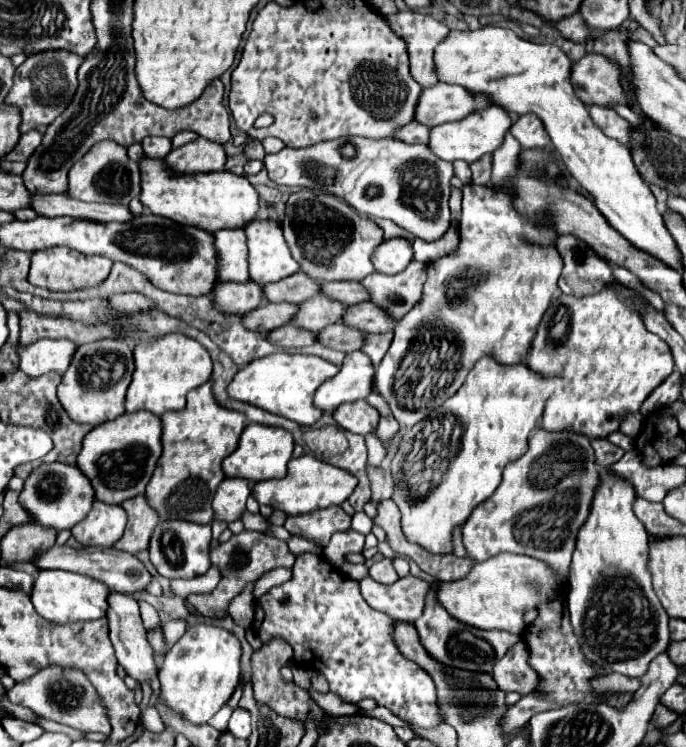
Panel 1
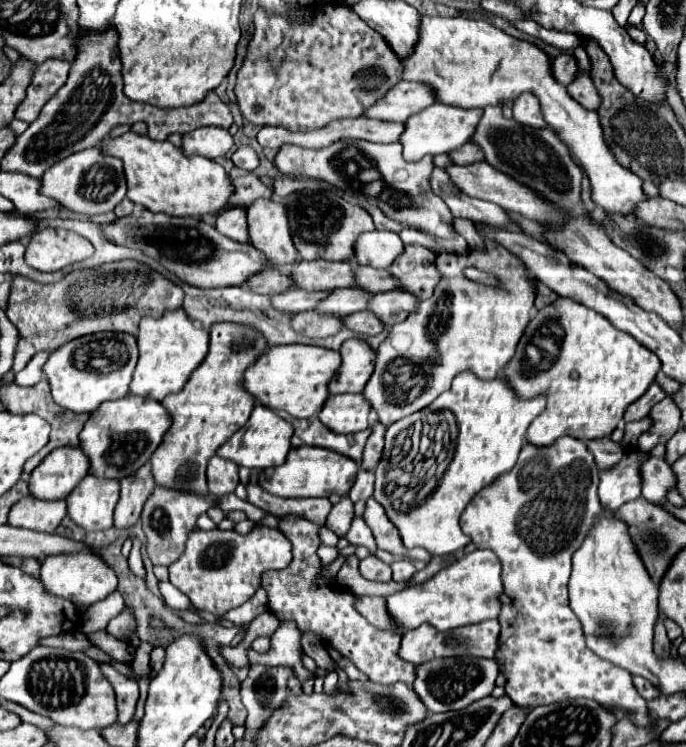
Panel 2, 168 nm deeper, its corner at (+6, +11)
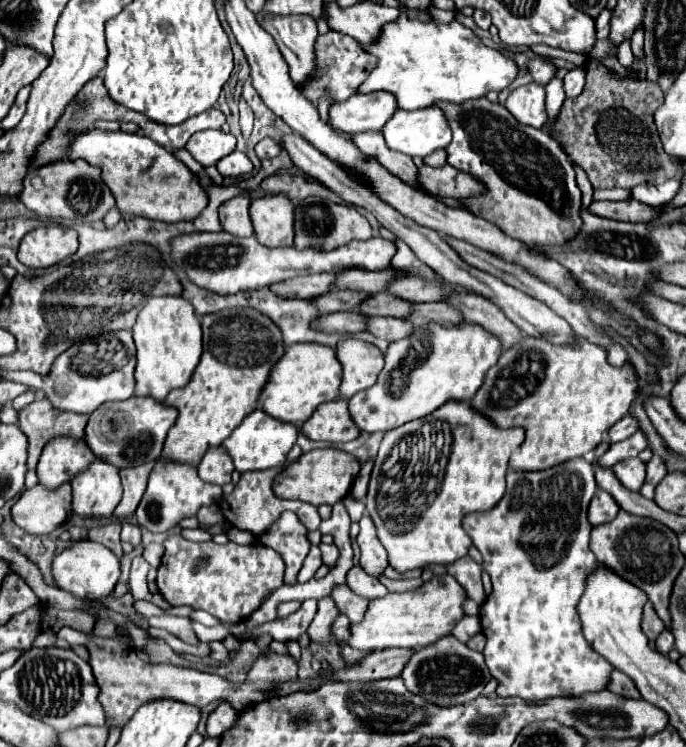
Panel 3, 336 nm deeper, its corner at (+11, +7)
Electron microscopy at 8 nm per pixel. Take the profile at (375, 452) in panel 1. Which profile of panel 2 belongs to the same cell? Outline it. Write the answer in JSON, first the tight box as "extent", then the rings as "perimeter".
{"extent":[349,469,375,503],"perimeter":[[[359,469],[357,479],[349,491],[349,499],[355,503],[359,499],[367,501],[373,495],[373,485],[375,485],[375,473],[367,471],[367,469]]]}

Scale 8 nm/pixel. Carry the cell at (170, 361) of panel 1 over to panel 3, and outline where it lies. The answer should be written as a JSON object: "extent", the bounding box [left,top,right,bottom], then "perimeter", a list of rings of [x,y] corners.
{"extent":[132,297,202,401],"perimeter":[[[152,297],[138,313],[132,327],[138,349],[136,395],[148,395],[158,401],[190,381],[202,355],[202,329],[194,307],[182,297]]]}

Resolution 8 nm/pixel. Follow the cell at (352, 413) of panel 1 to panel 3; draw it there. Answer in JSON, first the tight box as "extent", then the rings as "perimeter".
{"extent":[300,401,360,443],"perimeter":[[[330,401],[318,405],[312,417],[300,427],[300,431],[312,441],[326,441],[326,443],[346,443],[354,441],[360,431],[350,421],[346,401]]]}

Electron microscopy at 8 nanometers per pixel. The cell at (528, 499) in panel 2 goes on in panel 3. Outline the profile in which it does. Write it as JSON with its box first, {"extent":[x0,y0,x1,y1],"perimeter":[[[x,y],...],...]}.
{"extent":[464,457,614,701],"perimeter":[[[578,457],[576,461],[568,461],[568,465],[556,465],[556,469],[548,469],[544,473],[512,473],[512,469],[510,469],[506,475],[506,493],[500,499],[500,503],[494,509],[490,509],[488,513],[474,513],[474,515],[464,517],[464,529],[472,537],[474,547],[482,553],[484,571],[488,571],[488,575],[492,579],[492,593],[486,597],[486,601],[480,607],[480,623],[482,623],[482,633],[486,635],[486,649],[484,649],[486,665],[488,665],[492,677],[498,681],[496,693],[500,697],[520,697],[524,701],[544,701],[550,697],[576,697],[582,693],[594,693],[608,685],[608,677],[614,667],[588,645],[588,641],[582,635],[582,623],[580,623],[580,617],[576,611],[576,605],[586,589],[588,575],[592,575],[598,569],[596,555],[588,547],[588,537],[590,537],[592,527],[588,525],[588,517],[586,517],[588,503],[594,497],[596,489],[598,487],[594,481],[594,467],[584,457]]]}

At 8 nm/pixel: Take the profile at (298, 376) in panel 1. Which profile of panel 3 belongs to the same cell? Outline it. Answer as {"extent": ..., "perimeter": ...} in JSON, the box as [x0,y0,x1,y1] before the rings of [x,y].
{"extent":[260,343,342,425],"perimeter":[[[296,343],[288,345],[282,361],[278,361],[270,373],[268,385],[260,393],[260,407],[278,421],[302,425],[314,413],[320,403],[338,399],[338,387],[342,383],[342,365],[336,359],[334,349],[320,343]]]}

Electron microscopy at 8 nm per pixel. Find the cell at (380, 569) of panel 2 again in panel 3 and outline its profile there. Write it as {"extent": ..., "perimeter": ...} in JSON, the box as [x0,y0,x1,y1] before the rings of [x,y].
{"extent":[346,565,388,599],"perimeter":[[[354,565],[348,575],[346,575],[346,585],[360,597],[366,599],[376,599],[376,597],[384,597],[388,593],[388,589],[374,577],[368,577],[364,573],[364,569],[360,569],[358,565]]]}

